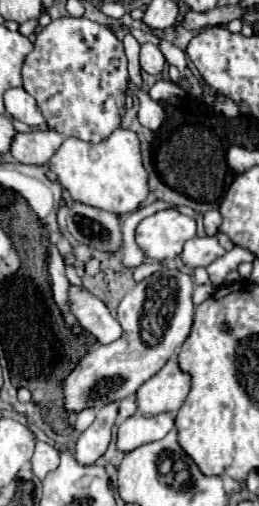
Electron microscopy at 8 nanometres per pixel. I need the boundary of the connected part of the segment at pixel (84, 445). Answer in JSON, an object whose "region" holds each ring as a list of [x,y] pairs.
{"region":[[[107,405],[95,413],[95,421],[79,435],[75,459],[83,465],[93,465],[111,443],[111,429],[117,423],[117,405]]]}

